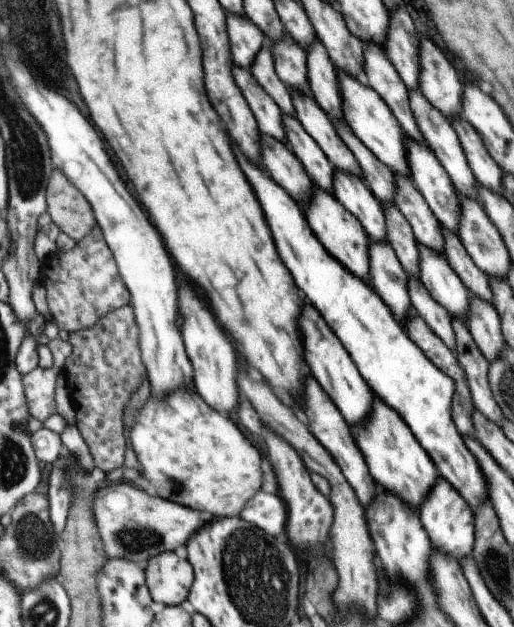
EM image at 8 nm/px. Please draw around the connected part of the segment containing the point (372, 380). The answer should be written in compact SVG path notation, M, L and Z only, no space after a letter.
M239 149L237 161L241 161L245 177L249 177L249 181L253 181L253 189L257 189L257 201L261 201L265 217L269 217L269 229L273 229L273 237L277 237L277 249L281 249L281 257L285 257L285 265L289 265L289 273L293 273L293 281L297 281L297 289L301 289L305 299L313 301L313 305L325 313L325 321L329 321L329 325L337 329L337 337L349 345L349 353L353 353L357 369L365 373L365 381L373 385L373 393L377 393L385 405L393 405L393 409L413 425L413 433L417 433L417 441L425 445L423 448L435 463L439 477L454 487L471 509L487 501L483 474L451 419L454 388L451 379L417 349L371 286L353 277L321 247L297 201L269 173L265 173L264 168L259 169L249 163Z

